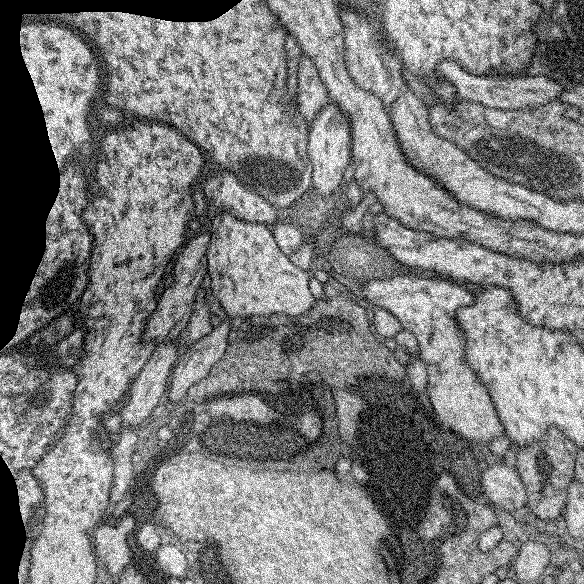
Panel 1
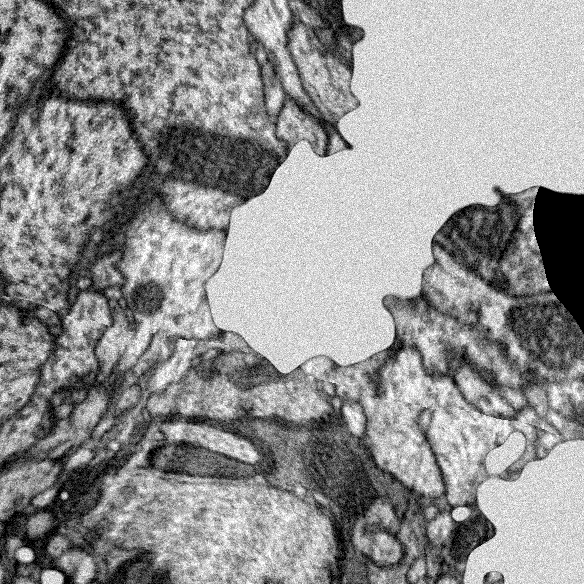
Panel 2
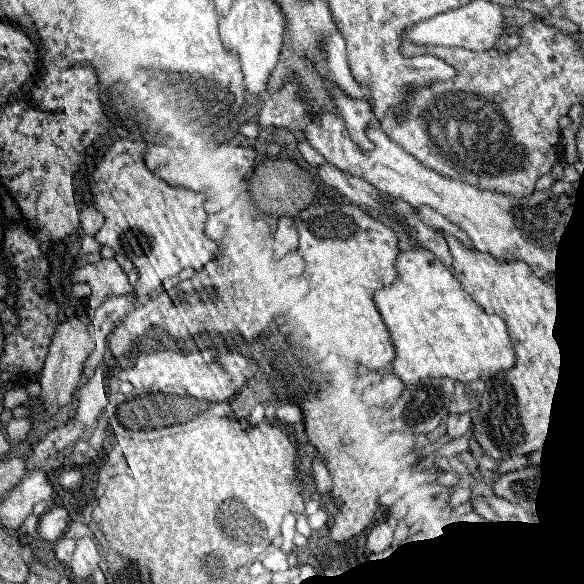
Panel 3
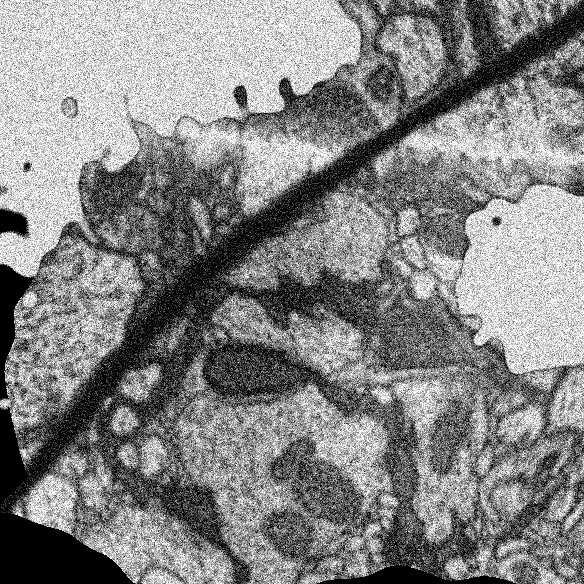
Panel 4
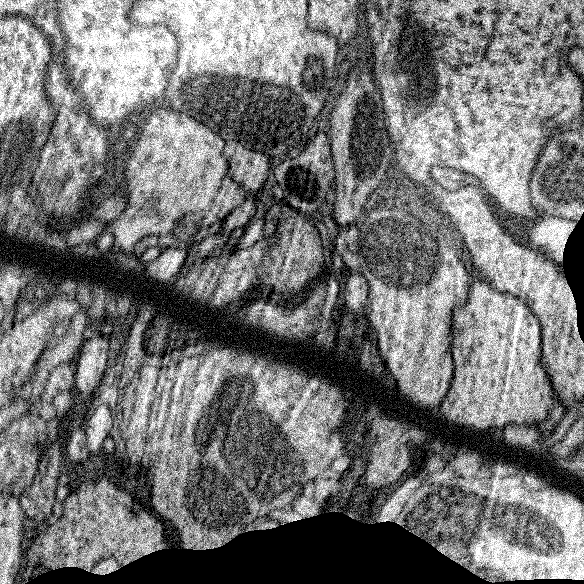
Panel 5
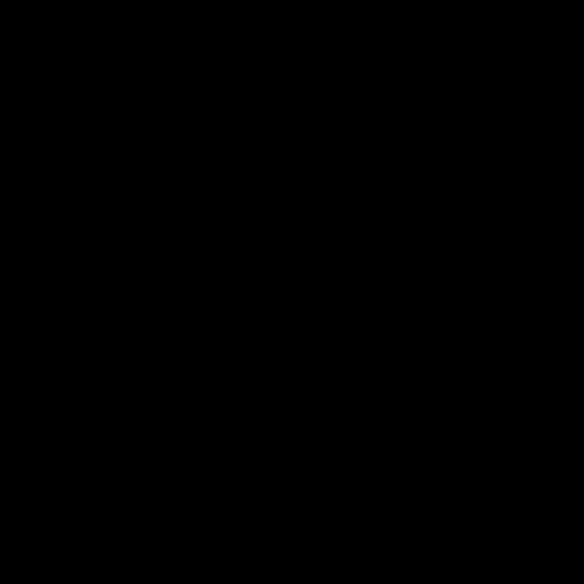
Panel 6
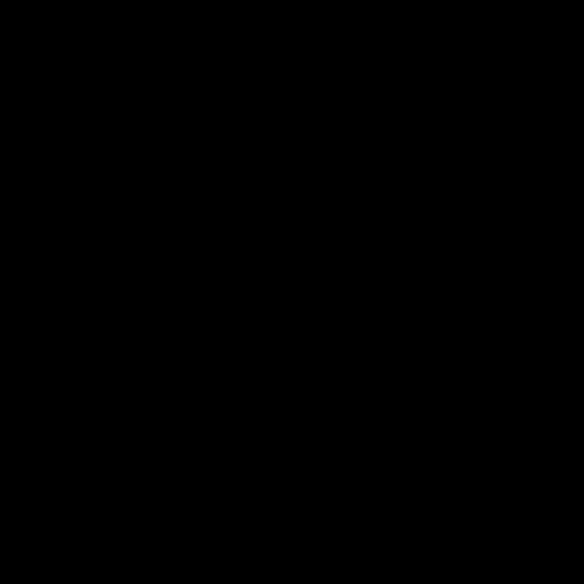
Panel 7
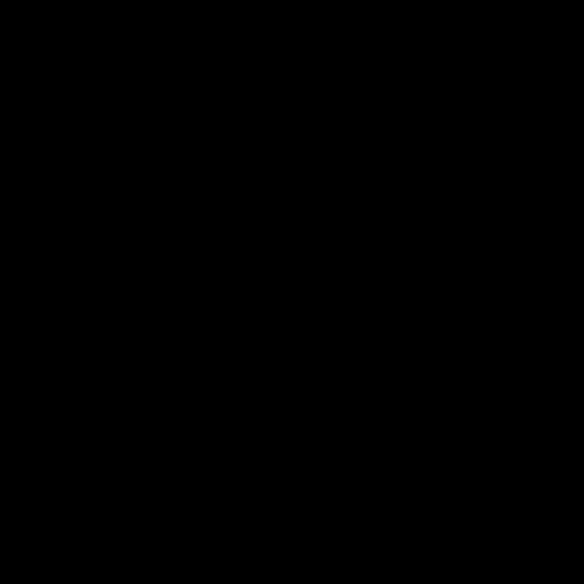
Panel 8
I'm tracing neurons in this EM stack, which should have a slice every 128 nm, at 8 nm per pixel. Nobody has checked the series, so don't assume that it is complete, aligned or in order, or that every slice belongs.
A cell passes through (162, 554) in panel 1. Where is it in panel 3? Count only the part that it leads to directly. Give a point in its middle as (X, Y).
(85, 563)

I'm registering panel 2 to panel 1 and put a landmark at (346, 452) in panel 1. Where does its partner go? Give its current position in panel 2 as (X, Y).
(296, 479)

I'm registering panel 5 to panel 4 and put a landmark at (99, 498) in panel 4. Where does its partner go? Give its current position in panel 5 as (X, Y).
(50, 510)

